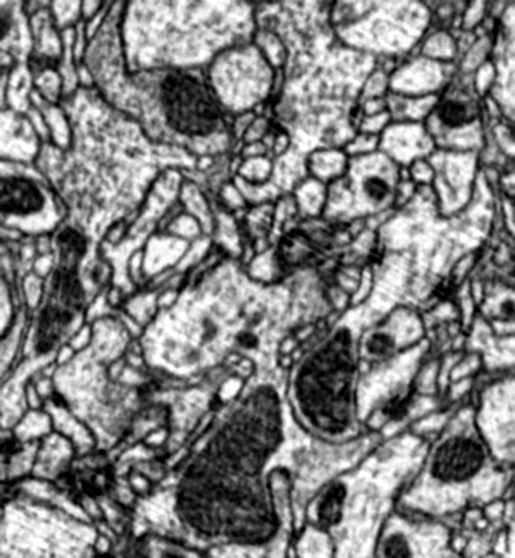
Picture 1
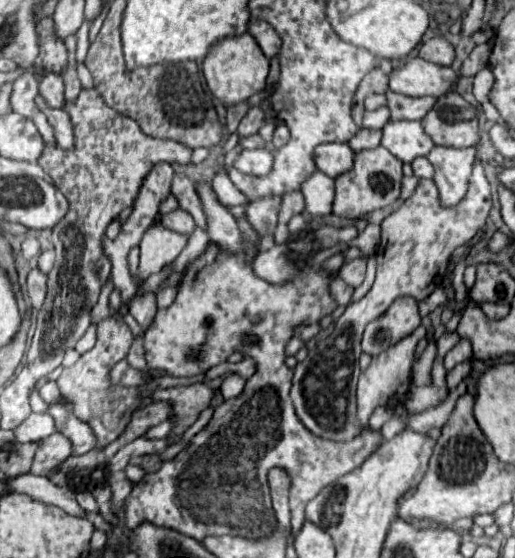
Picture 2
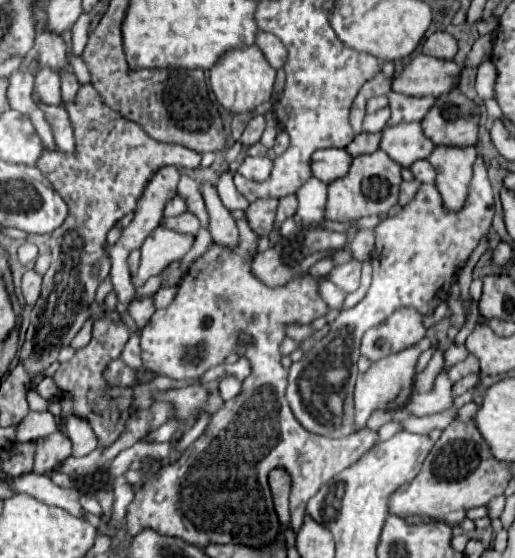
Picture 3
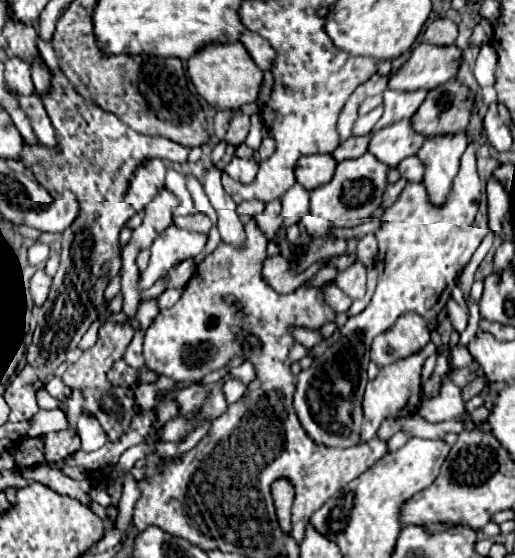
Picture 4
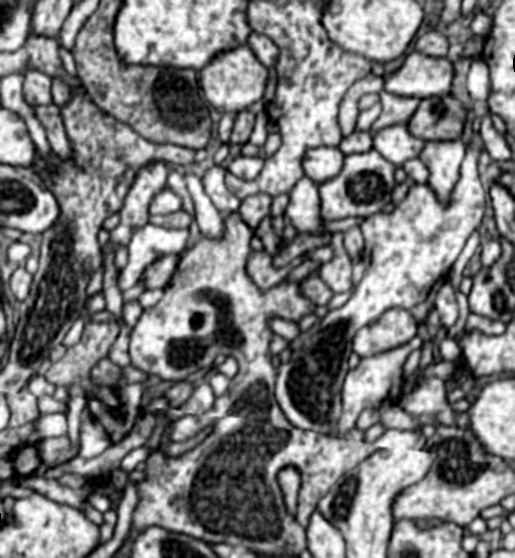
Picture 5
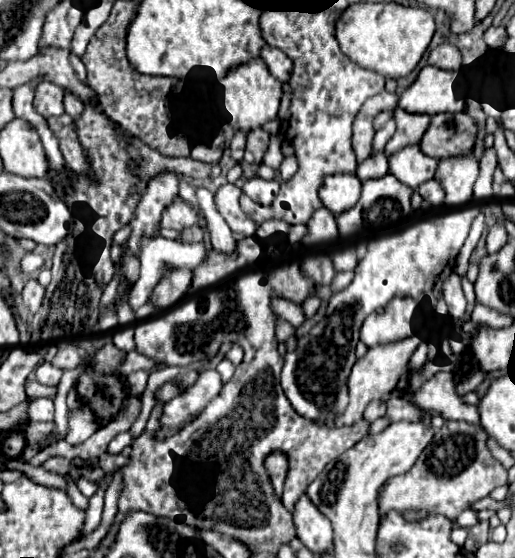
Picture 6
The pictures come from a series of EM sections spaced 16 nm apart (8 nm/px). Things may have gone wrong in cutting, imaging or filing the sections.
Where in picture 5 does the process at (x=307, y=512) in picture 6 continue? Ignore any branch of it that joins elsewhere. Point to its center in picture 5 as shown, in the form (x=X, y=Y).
(x=326, y=544)

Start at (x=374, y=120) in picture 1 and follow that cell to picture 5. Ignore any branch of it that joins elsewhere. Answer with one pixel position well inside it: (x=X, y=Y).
(x=364, y=122)

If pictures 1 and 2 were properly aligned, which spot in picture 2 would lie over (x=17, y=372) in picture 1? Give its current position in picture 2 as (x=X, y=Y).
(x=22, y=376)

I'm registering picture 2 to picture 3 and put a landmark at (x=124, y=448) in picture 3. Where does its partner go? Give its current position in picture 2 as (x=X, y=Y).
(x=123, y=444)

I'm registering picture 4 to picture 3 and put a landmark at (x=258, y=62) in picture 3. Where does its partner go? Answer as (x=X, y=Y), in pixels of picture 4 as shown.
(x=242, y=59)

